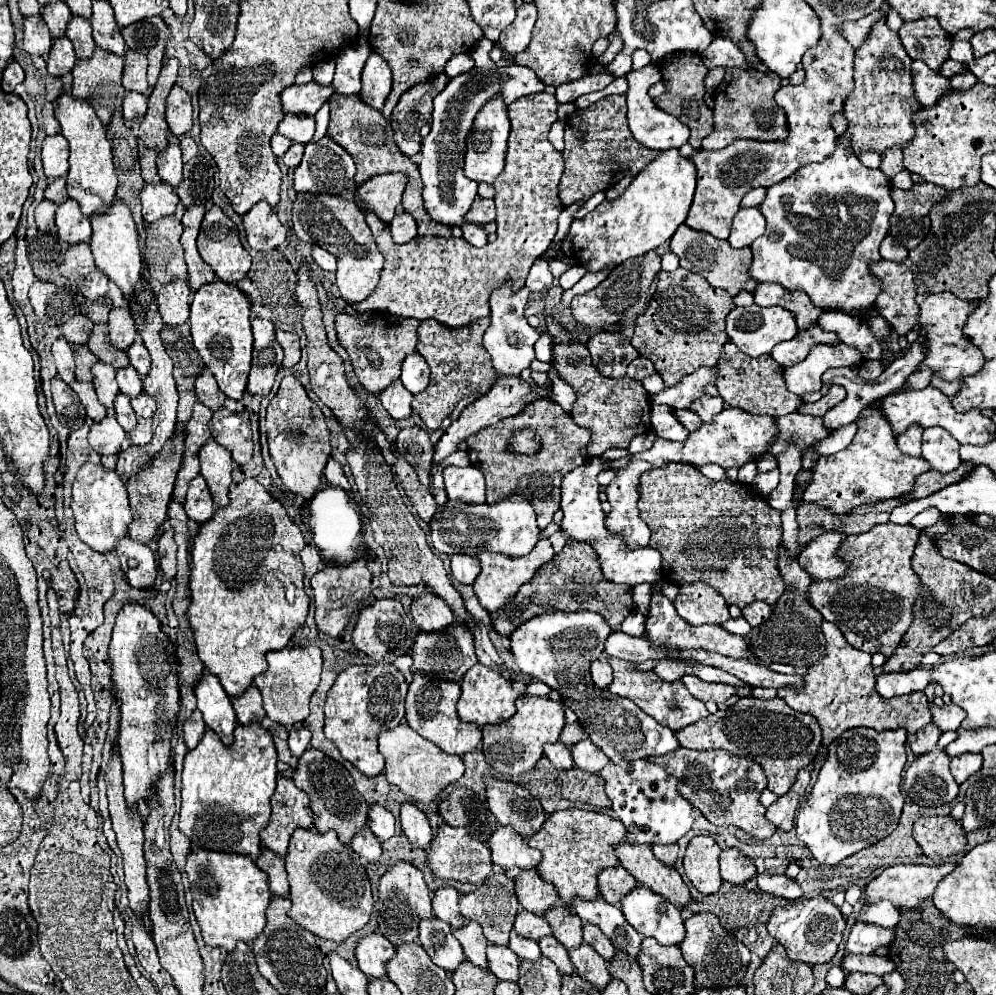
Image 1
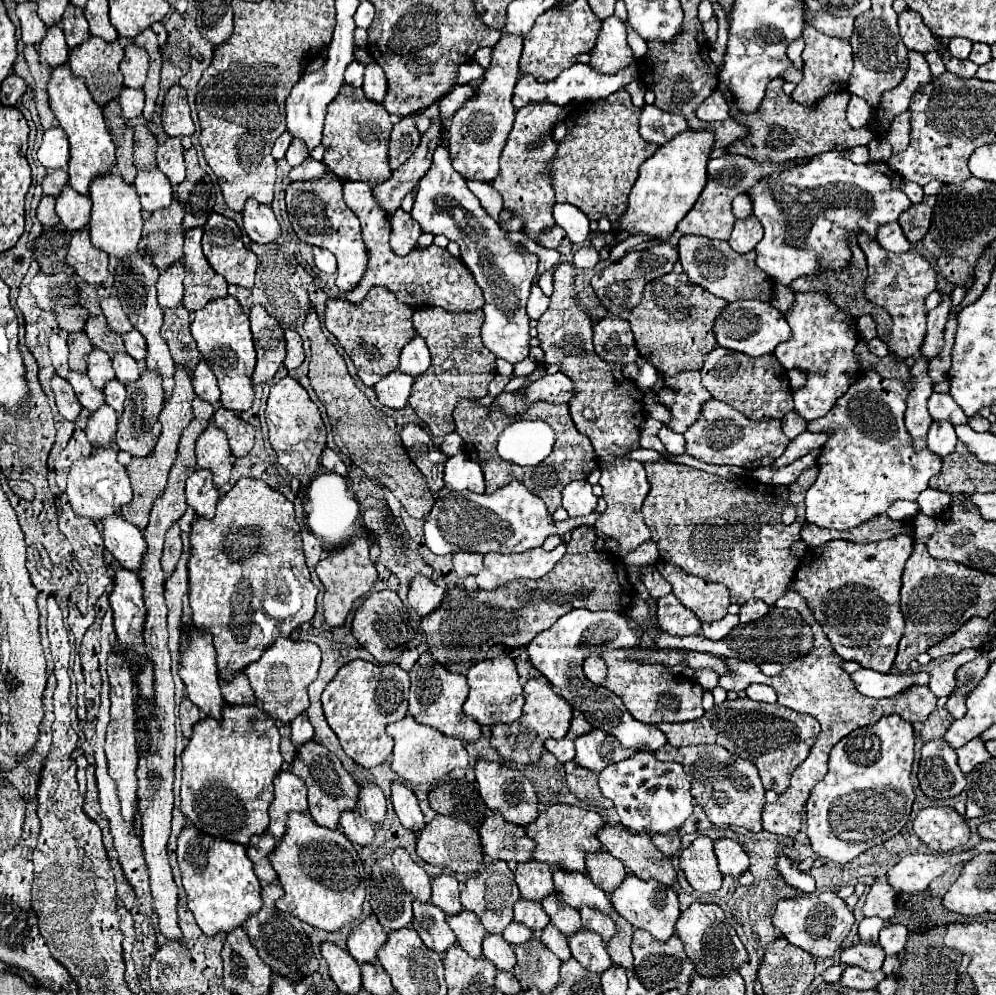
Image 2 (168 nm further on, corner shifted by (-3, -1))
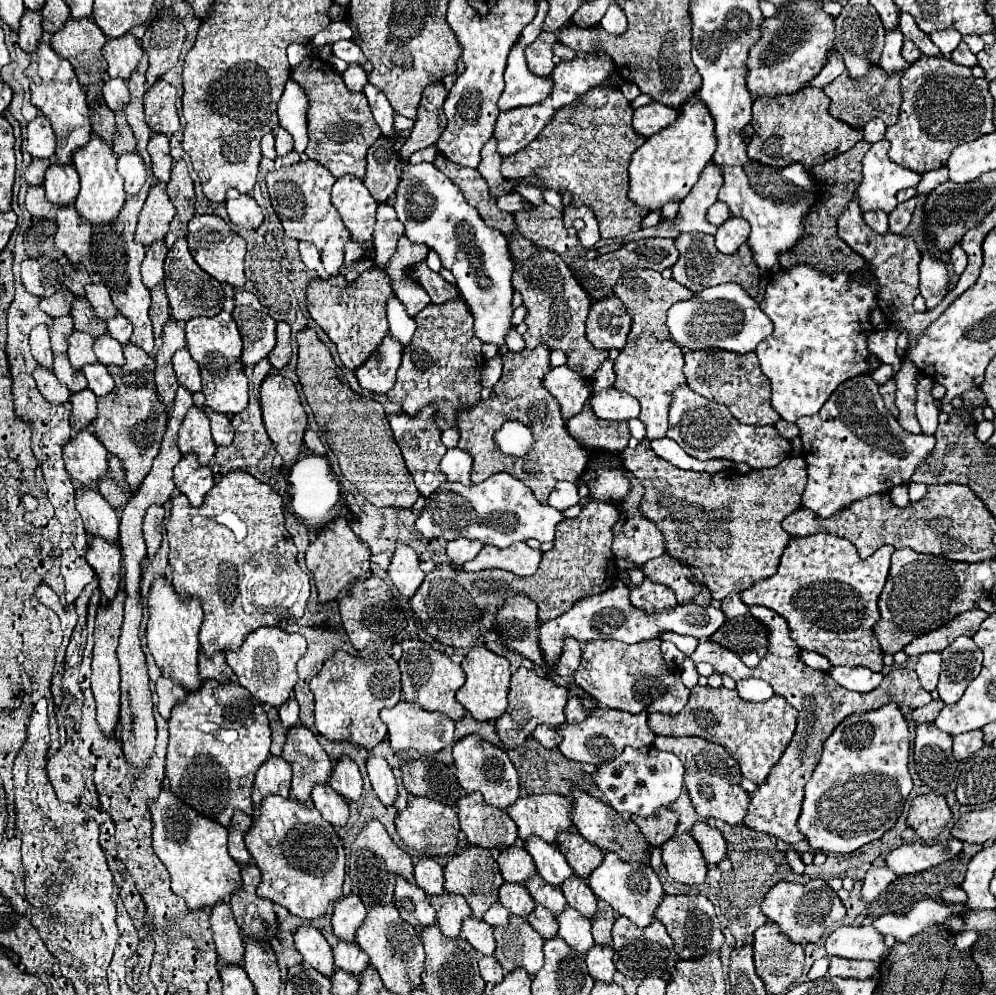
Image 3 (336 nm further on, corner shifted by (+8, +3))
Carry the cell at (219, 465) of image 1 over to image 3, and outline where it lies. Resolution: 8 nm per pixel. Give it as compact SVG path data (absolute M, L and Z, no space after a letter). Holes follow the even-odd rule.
M197 406L189 408L179 428L179 450L181 454L195 452L201 464L211 464L217 446L211 438L209 418L205 416L203 408L197 408Z

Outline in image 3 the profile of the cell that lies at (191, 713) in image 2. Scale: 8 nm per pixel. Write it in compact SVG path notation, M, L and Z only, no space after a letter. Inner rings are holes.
M163 674L157 682L155 682L155 692L159 696L159 702L157 702L157 710L163 718L169 718L171 714L171 706L179 700L185 698L185 688L177 682L173 682L167 674Z

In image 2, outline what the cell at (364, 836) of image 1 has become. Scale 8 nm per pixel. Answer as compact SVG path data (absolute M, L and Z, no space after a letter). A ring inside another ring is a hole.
M358 812L344 814L344 818L340 818L340 826L354 846L362 848L374 842L374 826L370 822L364 822L364 818L360 818Z

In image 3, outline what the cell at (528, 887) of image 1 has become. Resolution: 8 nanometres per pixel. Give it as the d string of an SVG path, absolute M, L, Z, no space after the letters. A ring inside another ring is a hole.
M511 846L507 850L501 850L497 864L501 868L505 882L523 884L527 878L531 878L537 872L533 866L533 860L529 858L523 846Z

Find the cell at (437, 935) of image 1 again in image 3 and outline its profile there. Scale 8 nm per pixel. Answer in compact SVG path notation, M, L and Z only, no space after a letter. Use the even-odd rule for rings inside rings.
M397 876L395 882L395 906L405 922L409 922L417 932L425 926L435 924L435 910L427 900L427 894L413 882L407 882L403 876Z

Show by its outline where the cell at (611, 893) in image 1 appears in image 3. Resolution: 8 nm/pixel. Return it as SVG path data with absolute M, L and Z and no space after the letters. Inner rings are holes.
M575 830L559 832L557 834L557 846L559 846L561 854L567 858L573 872L581 878L587 878L601 864L601 858L603 858L601 848L587 842Z

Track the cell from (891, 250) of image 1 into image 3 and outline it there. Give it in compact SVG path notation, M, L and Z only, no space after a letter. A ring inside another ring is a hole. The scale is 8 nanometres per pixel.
M871 210L871 212L865 212L863 214L863 220L867 226L871 226L875 232L879 234L887 234L889 232L889 226L887 226L887 212L881 212L881 210Z

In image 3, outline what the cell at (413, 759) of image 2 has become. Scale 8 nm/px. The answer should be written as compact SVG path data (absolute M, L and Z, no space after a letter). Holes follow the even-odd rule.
M401 700L393 708L383 708L381 720L389 726L389 742L391 742L391 748L395 752L415 750L419 754L431 754L431 752L437 752L437 750L453 744L455 722L441 712L429 712L429 710L423 710L417 704Z

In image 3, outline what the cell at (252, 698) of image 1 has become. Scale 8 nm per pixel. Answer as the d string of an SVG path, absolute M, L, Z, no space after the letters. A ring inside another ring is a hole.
M203 650L199 652L199 674L203 680L213 678L217 682L229 682L235 678L233 670L229 668L229 664L225 662L225 654L223 652L215 652L213 656L207 656Z

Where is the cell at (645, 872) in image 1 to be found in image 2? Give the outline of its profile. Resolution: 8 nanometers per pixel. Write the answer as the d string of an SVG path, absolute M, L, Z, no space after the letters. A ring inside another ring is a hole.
M608 822L598 832L598 840L602 842L604 850L616 856L628 868L628 872L636 874L638 878L654 878L666 886L672 886L678 880L678 872L670 858L652 844L648 834L632 834L622 830L618 824Z

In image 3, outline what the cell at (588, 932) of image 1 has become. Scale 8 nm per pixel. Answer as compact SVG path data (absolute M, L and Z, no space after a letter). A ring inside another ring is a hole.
M571 876L561 884L561 890L567 898L567 904L575 910L579 910L583 916L593 918L593 914L597 912L597 898L595 894L589 890L587 882L579 876Z

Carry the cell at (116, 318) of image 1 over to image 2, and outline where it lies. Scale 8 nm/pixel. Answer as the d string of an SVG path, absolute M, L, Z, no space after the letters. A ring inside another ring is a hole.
M102 298L100 306L102 306L102 312L108 320L110 330L114 330L118 334L128 334L134 328L132 322L128 320L128 316L124 314L124 308L118 298Z

